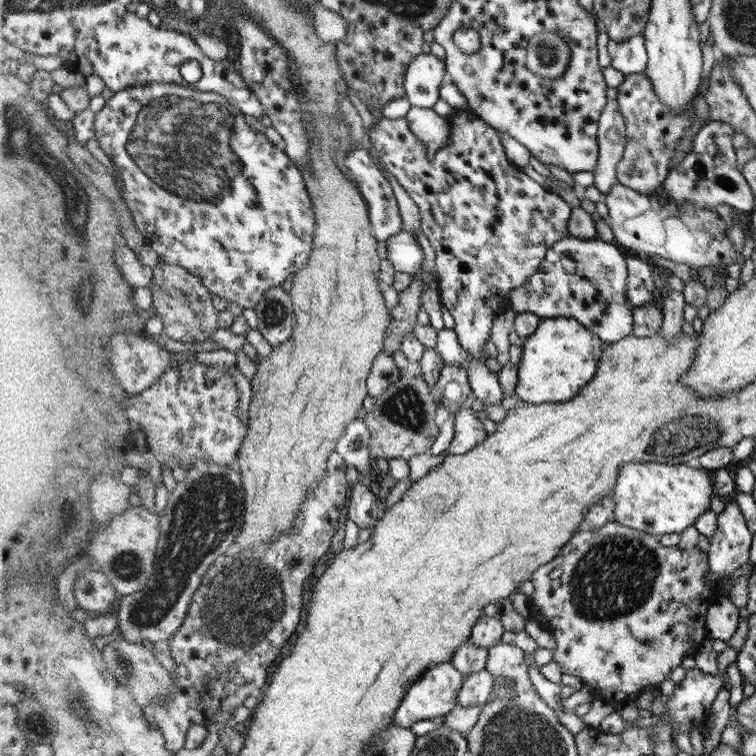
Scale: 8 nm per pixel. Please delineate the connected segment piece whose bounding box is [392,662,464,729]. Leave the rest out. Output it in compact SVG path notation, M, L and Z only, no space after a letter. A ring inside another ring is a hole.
M441 662L425 671L403 697L403 701L397 708L396 716L392 718L394 725L407 727L420 720L437 719L448 714L458 702L461 686L464 684L464 676L452 662Z

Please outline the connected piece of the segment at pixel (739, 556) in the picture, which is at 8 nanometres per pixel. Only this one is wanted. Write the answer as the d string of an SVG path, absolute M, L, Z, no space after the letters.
M730 501L725 506L726 509L718 514L716 533L707 551L709 570L723 577L748 563L753 537L738 502Z

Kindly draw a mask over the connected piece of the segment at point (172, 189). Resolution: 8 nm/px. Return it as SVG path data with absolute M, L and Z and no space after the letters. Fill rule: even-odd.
M153 82L121 90L107 101L106 106L97 112L97 140L117 168L117 183L131 208L136 226L147 236L147 244L160 255L161 263L184 266L202 279L214 294L238 304L243 310L255 310L266 292L279 287L306 268L310 254L313 253L316 219L313 199L307 186L304 186L305 180L302 180L302 170L296 168L291 158L270 142L264 133L254 132L252 126L246 124L242 113L242 109L226 98L226 95L202 92L178 83Z

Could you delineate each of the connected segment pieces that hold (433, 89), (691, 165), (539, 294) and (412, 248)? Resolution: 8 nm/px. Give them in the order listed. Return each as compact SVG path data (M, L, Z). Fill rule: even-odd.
M422 54L408 66L404 82L405 97L411 106L432 108L440 98L439 90L447 77L442 59Z
M711 120L703 126L693 140L691 151L669 171L664 185L662 185L662 194L667 201L676 201L679 205L684 203L691 204L693 209L711 209L717 204L728 204L737 210L746 210L752 212L755 208L755 194L752 192L748 181L741 173L737 164L737 156L732 144L735 130L722 120Z
M566 237L546 254L541 269L522 287L510 291L510 309L515 315L533 313L544 318L572 318L599 335L604 344L633 334L633 306L626 298L628 259L614 243L600 238Z
M401 230L385 242L388 247L387 258L395 272L404 272L412 276L423 269L424 252L413 234Z

